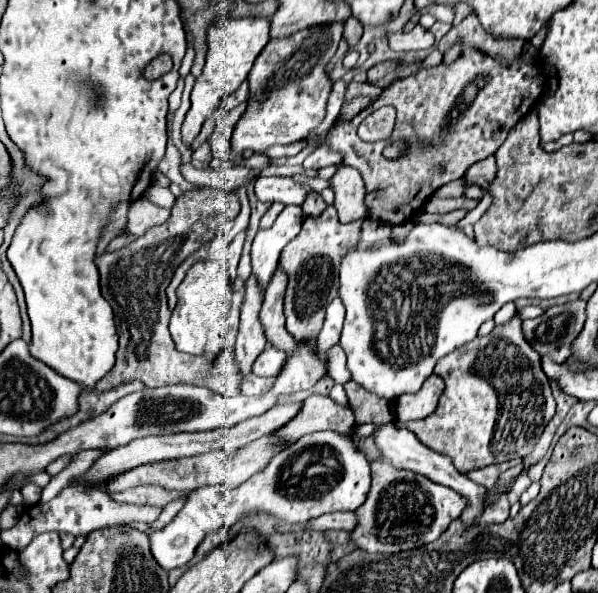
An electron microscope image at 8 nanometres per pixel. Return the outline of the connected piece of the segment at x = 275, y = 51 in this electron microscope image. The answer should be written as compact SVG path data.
M321 24L321 26L301 30L295 36L289 36L283 40L273 40L271 44L267 44L263 48L261 56L255 60L255 64L249 72L249 78L247 78L249 80L247 110L235 124L235 130L231 136L231 150L235 154L241 156L247 150L261 154L267 148L277 146L277 144L291 144L291 142L305 140L309 136L309 132L315 130L323 122L323 118L327 114L327 110L325 110L327 100L333 90L333 82L329 80L325 66L333 58L337 44L341 40L341 34L343 34L343 24Z

